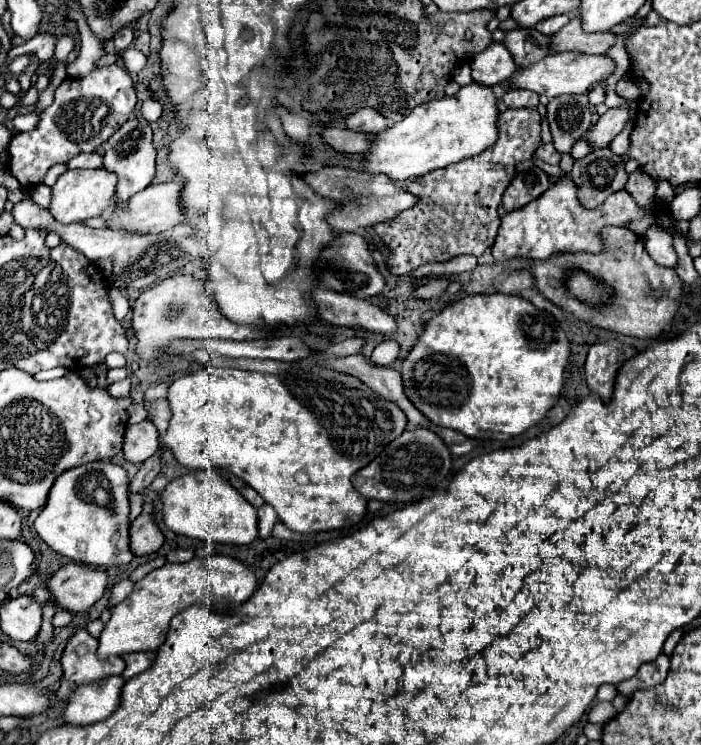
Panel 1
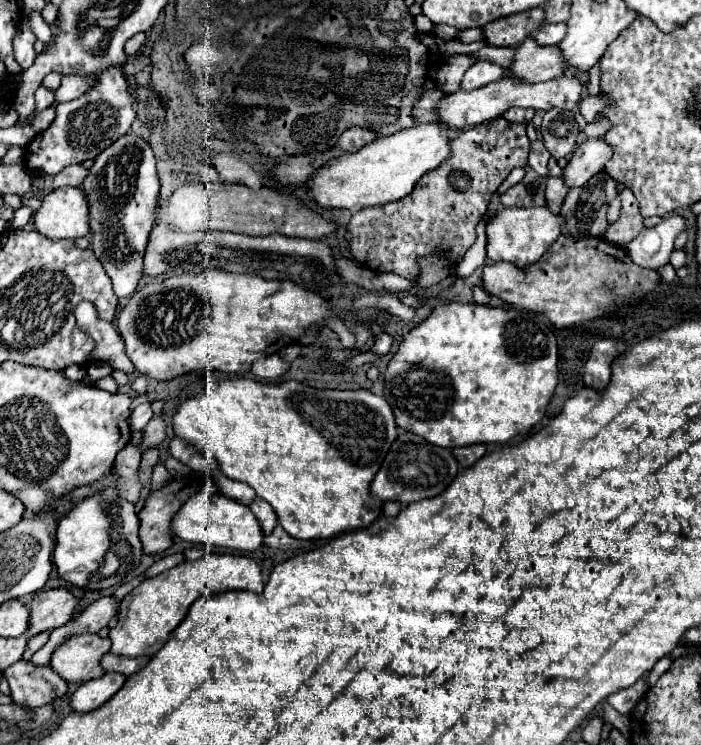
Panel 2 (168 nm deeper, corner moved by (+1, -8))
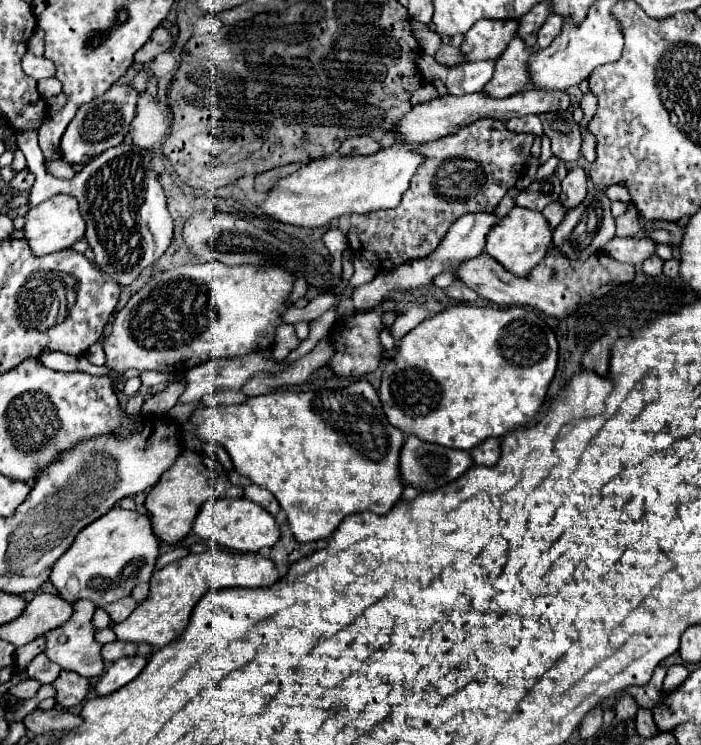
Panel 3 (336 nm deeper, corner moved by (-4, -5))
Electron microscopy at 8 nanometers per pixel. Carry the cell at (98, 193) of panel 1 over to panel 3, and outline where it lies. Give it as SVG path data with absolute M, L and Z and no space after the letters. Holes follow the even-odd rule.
M53 195L51 199L47 199L35 207L29 207L29 211L25 215L23 235L35 257L43 257L43 255L55 253L55 251L69 249L75 241L83 239L83 235L85 235L85 221L79 213L77 199L65 197L65 195Z

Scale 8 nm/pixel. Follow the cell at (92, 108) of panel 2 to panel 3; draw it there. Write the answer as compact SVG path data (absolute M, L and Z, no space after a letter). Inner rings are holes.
M113 85L105 95L93 99L89 105L83 105L79 113L69 123L61 139L61 155L67 163L87 163L89 159L101 155L103 151L121 145L127 135L127 129L135 117L137 91L129 85Z

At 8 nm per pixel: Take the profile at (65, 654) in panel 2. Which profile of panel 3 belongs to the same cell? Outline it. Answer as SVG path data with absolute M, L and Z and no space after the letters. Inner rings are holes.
M75 601L73 603L73 615L69 617L67 623L63 623L61 627L57 629L51 629L47 631L43 637L45 637L45 649L43 653L53 661L57 663L61 669L65 671L73 671L73 673L79 673L87 679L91 677L99 677L103 675L103 659L101 659L101 643L95 641L95 627L91 623L91 617L93 617L93 611L95 611L95 605L91 601ZM85 659L93 659L93 661L85 661Z

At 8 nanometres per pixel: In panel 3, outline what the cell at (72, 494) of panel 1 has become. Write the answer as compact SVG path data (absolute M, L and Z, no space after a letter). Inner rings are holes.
M113 507L105 517L87 525L75 537L69 551L57 559L51 569L51 583L65 601L89 599L95 607L103 607L131 595L135 585L151 579L159 557L159 543L147 515Z

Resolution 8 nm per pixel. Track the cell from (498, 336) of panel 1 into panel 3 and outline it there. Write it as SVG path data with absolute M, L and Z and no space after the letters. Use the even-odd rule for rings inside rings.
M451 305L445 311L425 319L421 325L417 325L417 329L409 331L397 345L395 355L387 361L385 369L383 369L383 379L381 379L381 387L379 387L379 399L383 405L383 411L389 419L389 423L397 429L401 429L405 435L415 435L421 441L427 443L437 443L443 447L451 447L451 449L473 449L479 443L483 443L489 437L505 437L509 431L523 427L525 423L529 423L537 411L541 409L543 401L545 401L545 393L547 387L555 375L555 367L557 367L557 341L555 341L555 333L545 325L545 321L533 313L527 311L523 307L509 307L509 309L497 309L497 307L473 307L473 305Z

